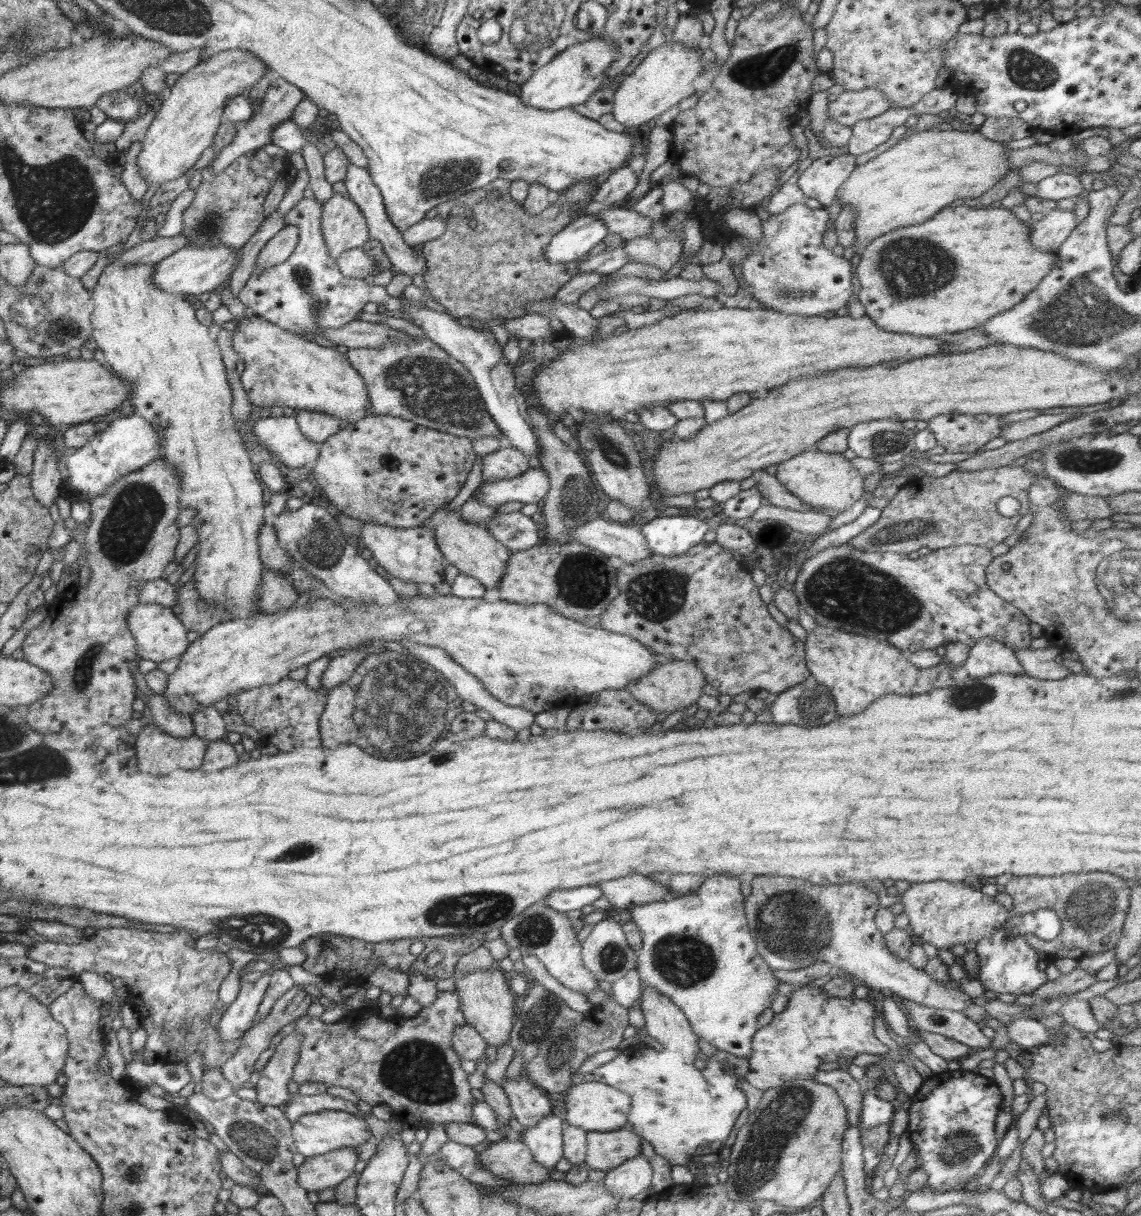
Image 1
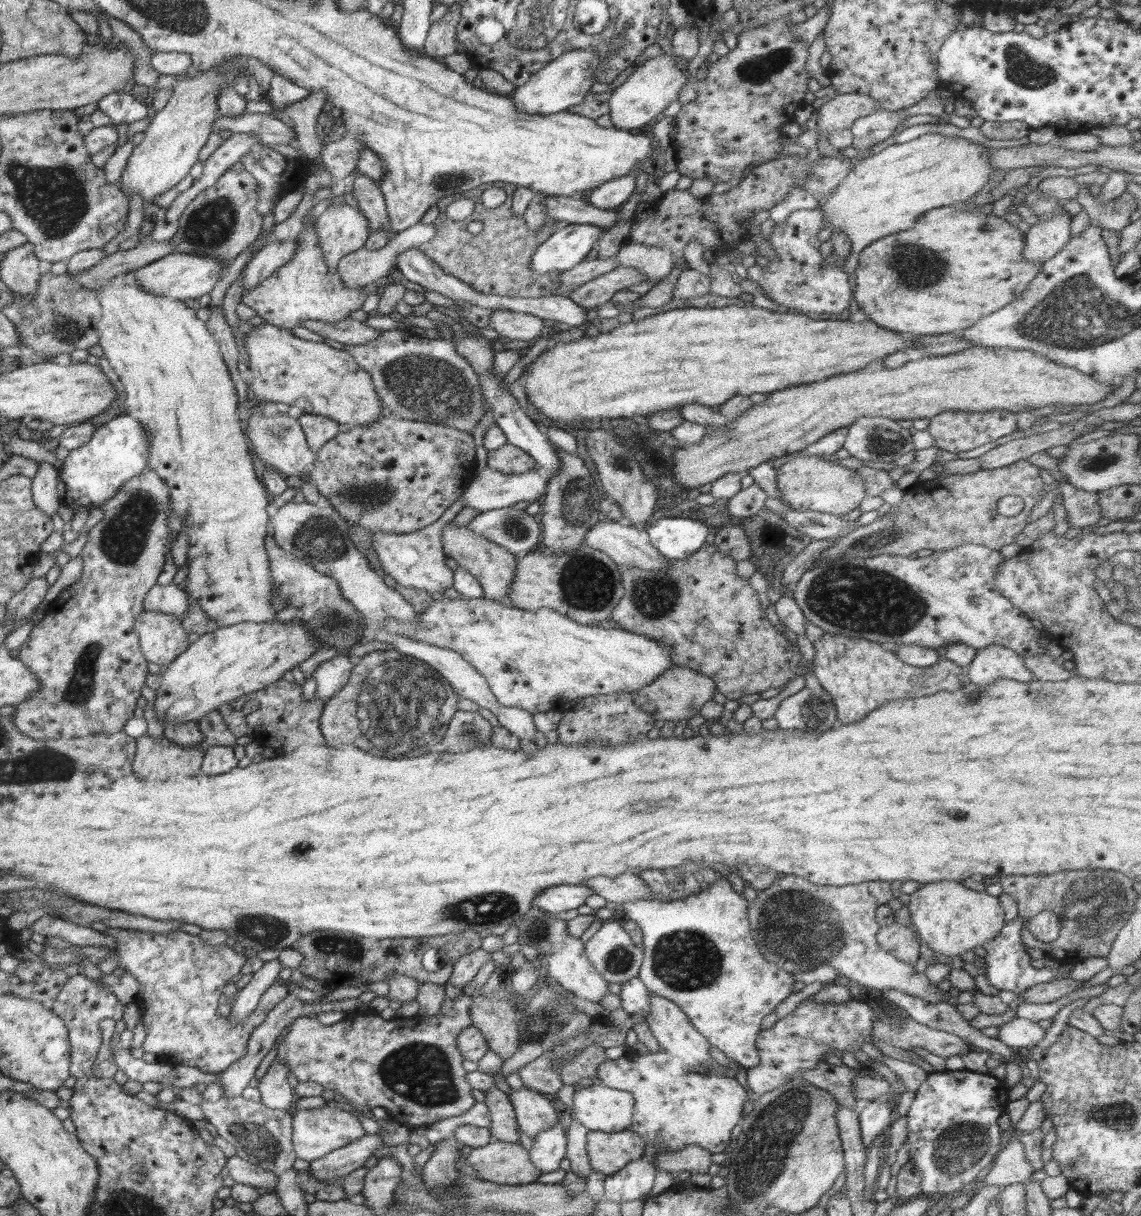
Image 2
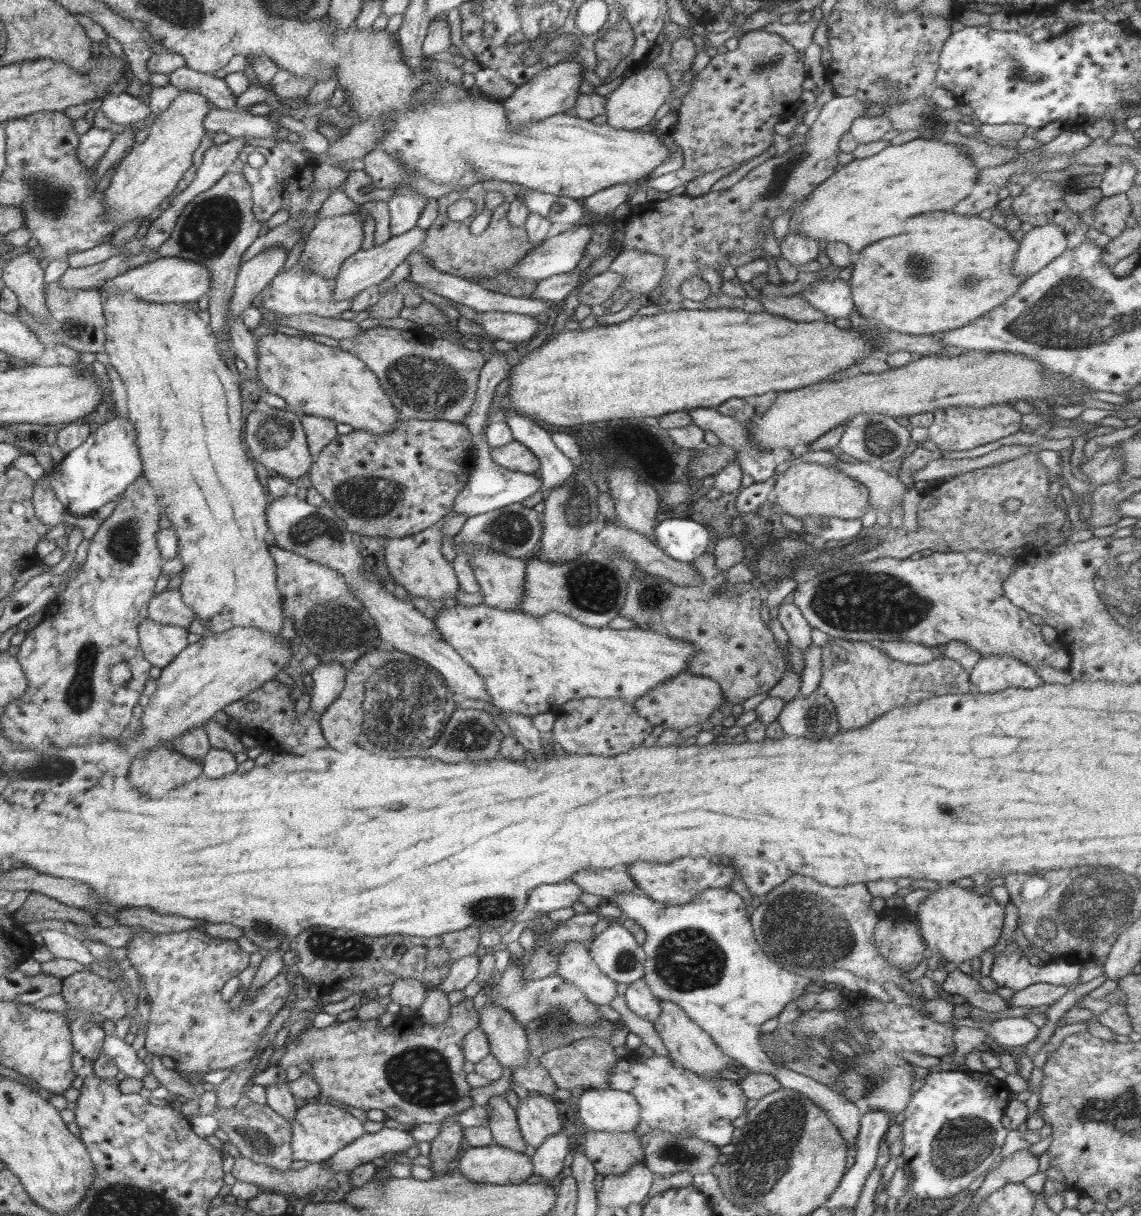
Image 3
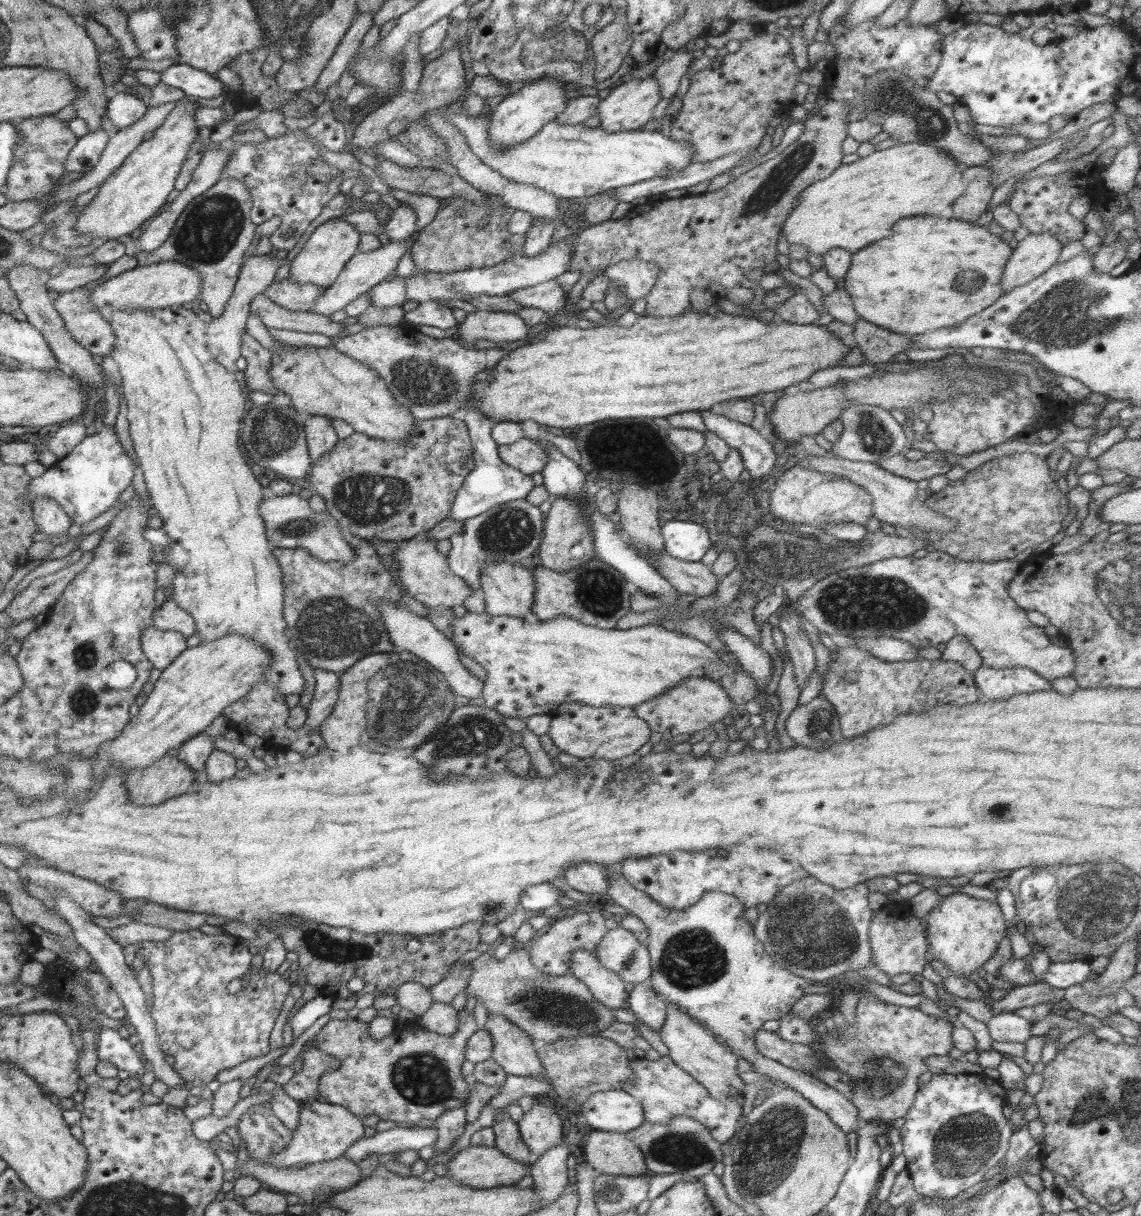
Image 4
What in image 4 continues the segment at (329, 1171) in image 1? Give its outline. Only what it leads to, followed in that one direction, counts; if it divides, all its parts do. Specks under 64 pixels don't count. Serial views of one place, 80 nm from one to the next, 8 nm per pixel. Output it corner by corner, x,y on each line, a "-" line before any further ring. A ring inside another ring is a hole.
393,1127
386,1131
377,1132
369,1138
362,1137
344,1152
354,1163
360,1163
368,1155
396,1154
402,1151
420,1151
426,1146
434,1146
437,1130
432,1127

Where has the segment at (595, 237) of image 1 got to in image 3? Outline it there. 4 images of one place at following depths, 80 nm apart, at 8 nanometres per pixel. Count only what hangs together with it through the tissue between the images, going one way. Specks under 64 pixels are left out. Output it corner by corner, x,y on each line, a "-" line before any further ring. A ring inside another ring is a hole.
577,224
558,236
548,238
531,250
514,269
507,270
504,276
540,282
558,274
572,273
590,243
590,230
590,224

